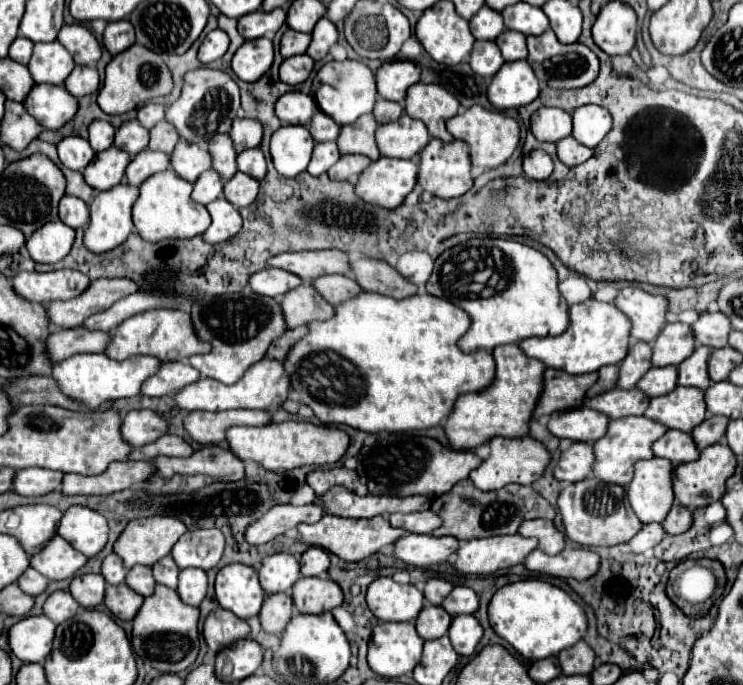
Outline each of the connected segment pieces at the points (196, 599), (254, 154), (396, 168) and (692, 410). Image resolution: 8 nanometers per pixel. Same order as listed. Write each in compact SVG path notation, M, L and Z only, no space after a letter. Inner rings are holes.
M184 569L180 571L180 581L178 581L178 595L184 603L198 607L208 589L208 577L206 571L202 569Z
M260 147L242 151L242 153L238 155L236 163L238 163L238 171L248 173L248 175L252 175L252 177L258 179L258 181L266 175L266 159L264 159L264 153L262 153Z
M380 157L364 169L356 183L356 193L370 205L394 209L414 189L416 177L418 167L412 161Z
M676 387L672 393L650 399L644 415L668 429L690 431L706 419L704 391L696 387Z

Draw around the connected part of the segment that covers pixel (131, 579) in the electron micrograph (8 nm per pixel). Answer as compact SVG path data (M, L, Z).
M144 565L132 567L126 575L126 585L132 587L142 597L150 597L156 587L156 581L152 577L152 567L144 567Z

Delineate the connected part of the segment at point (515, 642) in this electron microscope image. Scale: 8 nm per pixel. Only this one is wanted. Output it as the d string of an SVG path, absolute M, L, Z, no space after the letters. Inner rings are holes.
M524 579L498 589L488 605L488 617L492 629L526 659L546 659L558 655L562 649L570 649L572 645L576 645L588 631L588 619L584 609L566 591L540 579Z

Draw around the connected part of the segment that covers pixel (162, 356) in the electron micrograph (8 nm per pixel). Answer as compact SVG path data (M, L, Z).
M150 309L138 315L128 317L110 331L110 341L104 349L104 355L122 361L132 355L152 355L160 361L186 361L190 355L208 353L210 345L194 337L190 313L180 309Z

